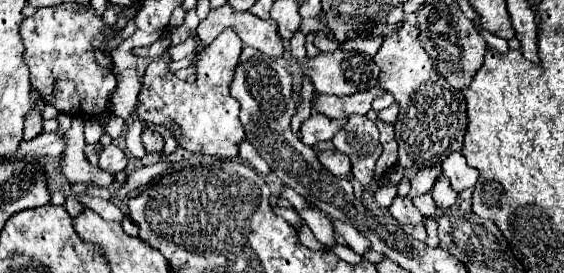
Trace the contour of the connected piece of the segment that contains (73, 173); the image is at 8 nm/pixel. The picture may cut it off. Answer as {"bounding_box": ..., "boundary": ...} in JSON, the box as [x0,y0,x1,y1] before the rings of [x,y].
{"bounding_box":[63,119,113,187],"boundary":[[[71,119],[71,127],[65,131],[67,149],[63,153],[63,173],[71,183],[95,183],[99,187],[111,185],[113,175],[103,173],[98,166],[93,166],[85,159],[85,141],[83,141],[83,121]]]}

